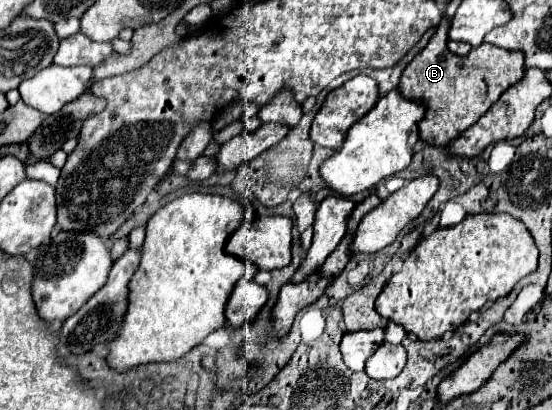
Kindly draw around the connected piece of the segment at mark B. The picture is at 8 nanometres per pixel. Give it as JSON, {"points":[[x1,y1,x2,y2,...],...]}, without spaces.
{"points":[[437,29,427,47,405,67,397,89,409,101,425,105,425,115,417,123,419,139,429,145,445,147,459,137,459,133,471,127,509,85,515,85,515,81,523,77,523,69,523,53,507,51,489,43,459,57,447,47,447,29]]}

